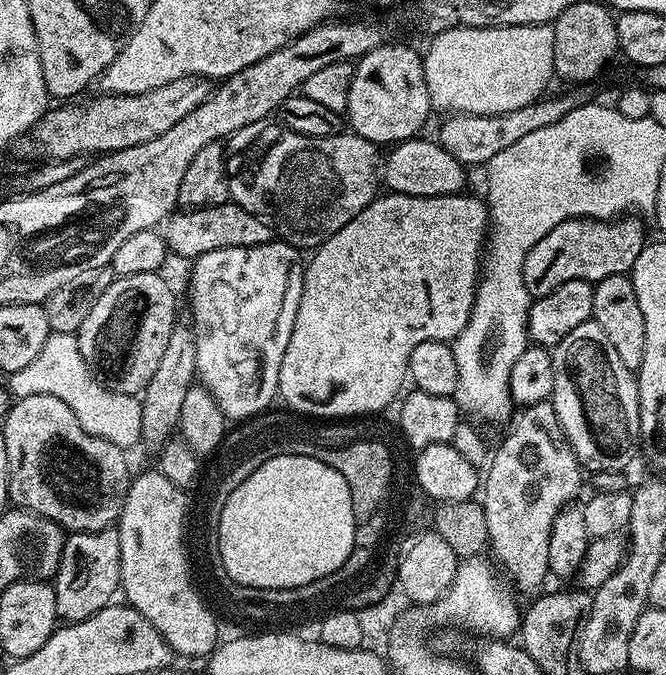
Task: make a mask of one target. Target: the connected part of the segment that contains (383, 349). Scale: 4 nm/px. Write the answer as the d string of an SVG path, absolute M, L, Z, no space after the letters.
M401 192L377 195L357 216L350 218L350 222L346 222L346 226L342 226L338 234L334 234L311 253L312 261L307 261L304 270L298 318L294 318L294 334L290 334L290 346L286 346L286 354L282 354L282 370L278 374L278 396L281 401L284 399L294 411L305 412L308 416L360 416L363 412L380 412L392 399L397 399L396 391L403 386L404 380L406 384L408 363L410 354L414 354L414 346L431 340L455 340L466 322L470 322L476 301L476 286L480 282L482 257L490 231L488 205L479 195L468 195L407 196Z

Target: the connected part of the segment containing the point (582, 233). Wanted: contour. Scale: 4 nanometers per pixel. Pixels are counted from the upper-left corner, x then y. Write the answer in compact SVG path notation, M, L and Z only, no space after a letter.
M573 218L563 220L561 224L554 226L554 230L550 230L550 234L546 234L546 238L542 238L542 242L535 244L530 250L530 254L526 254L526 262L522 266L522 278L526 278L526 290L535 298L558 290L558 286L562 286L571 280L595 282L602 278L631 273L634 262L638 259L638 254L642 254L646 237L644 237L644 224L640 221L643 219L626 219L630 218L616 218L611 222Z

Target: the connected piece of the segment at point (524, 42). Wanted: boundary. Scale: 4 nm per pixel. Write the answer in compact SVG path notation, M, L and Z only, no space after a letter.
M527 24L526 26L514 26L513 28L451 28L445 32L437 32L431 37L432 45L428 53L423 53L424 77L430 94L430 102L433 109L440 114L478 114L486 116L494 112L509 112L518 110L522 106L530 106L535 100L545 95L544 87L554 80L554 30L552 24Z

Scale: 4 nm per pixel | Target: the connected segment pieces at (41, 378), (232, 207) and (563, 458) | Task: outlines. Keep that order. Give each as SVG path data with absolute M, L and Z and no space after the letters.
M52 332L46 338L46 346L38 350L37 356L27 366L22 366L22 370L11 373L7 380L6 387L13 397L50 394L50 398L59 398L60 401L66 402L66 406L74 410L78 426L82 426L86 434L94 434L94 438L114 442L114 446L125 450L131 450L141 443L141 397L115 392L106 387L93 374L90 366L86 366L80 341L73 334Z
M231 202L215 204L209 208L177 210L164 221L162 235L173 257L189 256L189 258L201 256L210 250L262 246L269 244L274 238L272 227L268 225L267 220L250 214L250 210L242 210L242 206Z
M551 399L521 407L508 426L504 441L497 448L495 445L482 476L482 503L488 527L488 543L493 556L491 559L501 569L504 567L508 571L509 578L522 591L535 593L545 587L544 579L549 579L550 576L548 559L550 558L550 530L554 526L554 518L558 518L563 508L577 499L582 483L580 477L582 469L558 422L558 414L554 410Z

